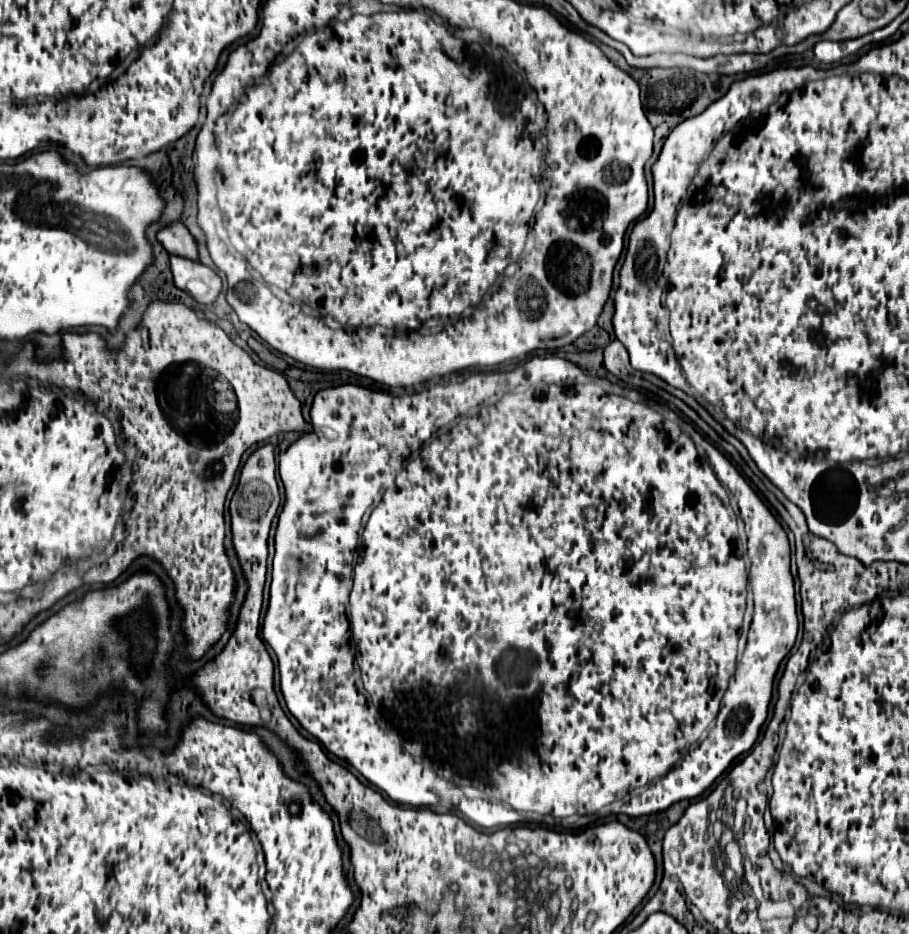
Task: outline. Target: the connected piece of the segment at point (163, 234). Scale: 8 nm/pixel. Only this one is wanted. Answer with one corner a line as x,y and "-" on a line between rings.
170,223
168,227
160,229
156,233
156,239
162,243
162,247
172,253
172,255
180,255
180,257
188,257
188,259
198,259
196,253
196,241
194,237
188,233
188,229
182,223

